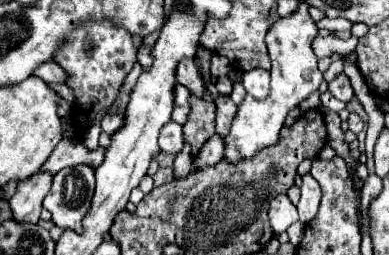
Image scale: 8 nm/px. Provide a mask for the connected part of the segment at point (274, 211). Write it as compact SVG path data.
M280 194L280 196L276 196L276 198L270 202L268 216L270 216L270 226L272 226L272 230L274 230L276 234L286 232L288 226L292 226L292 224L298 220L296 206L288 200L286 194Z

